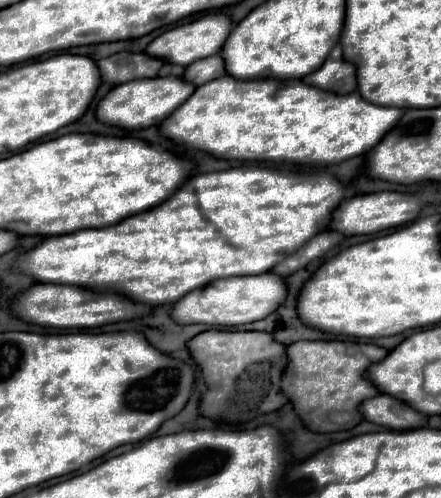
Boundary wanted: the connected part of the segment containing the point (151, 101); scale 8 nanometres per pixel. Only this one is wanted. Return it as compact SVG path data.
M168 76L168 78L144 78L138 82L126 82L124 86L114 86L96 106L96 120L108 126L116 126L122 130L142 130L160 124L188 94L192 94L194 86L188 86L188 82L180 82L180 78Z

